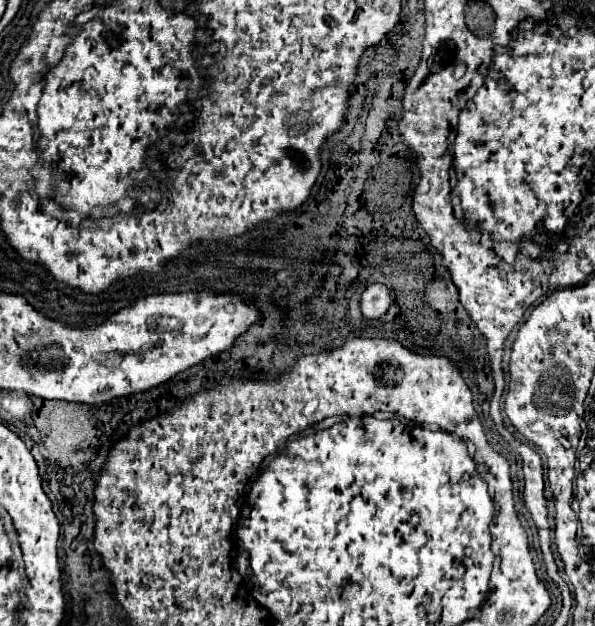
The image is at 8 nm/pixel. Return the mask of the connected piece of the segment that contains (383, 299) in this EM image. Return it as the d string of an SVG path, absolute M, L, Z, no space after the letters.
M374 283L374 285L368 285L366 291L362 293L362 315L370 315L370 319L380 319L388 307L392 303L392 297L390 297L390 291L380 285L380 283Z

